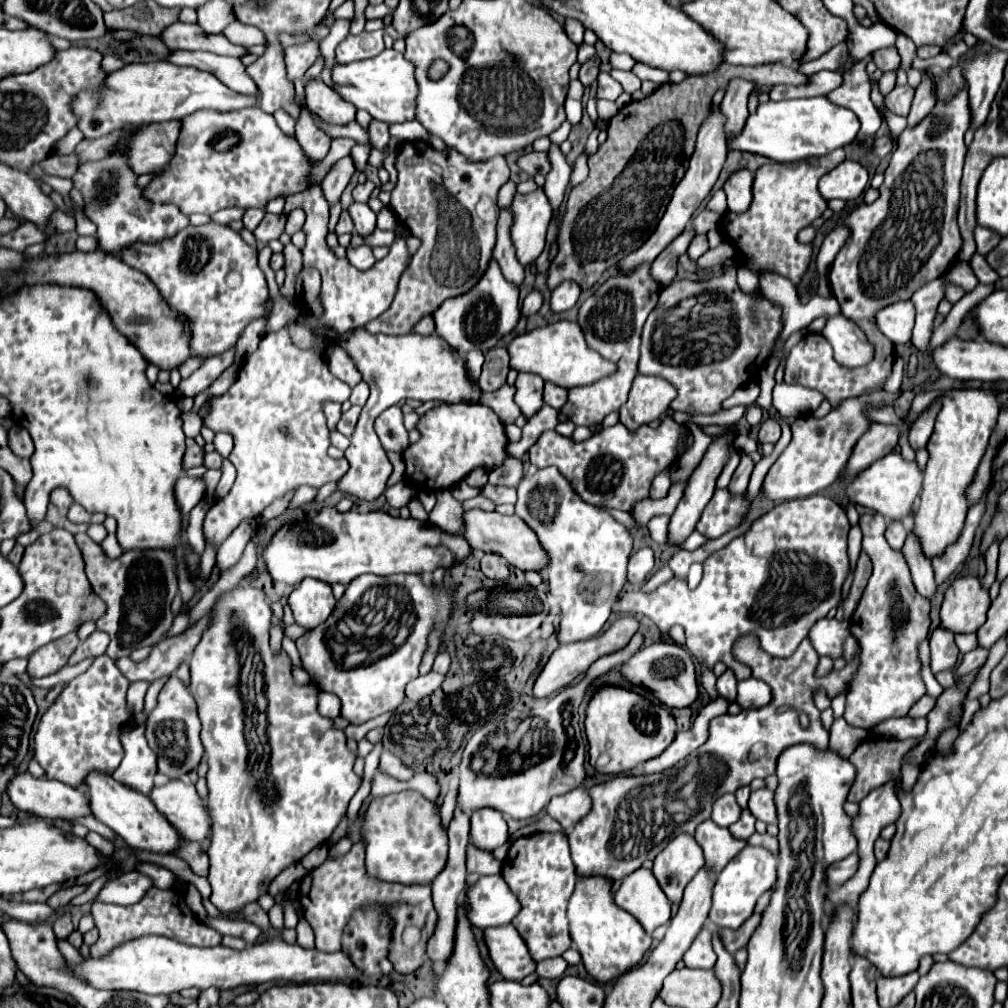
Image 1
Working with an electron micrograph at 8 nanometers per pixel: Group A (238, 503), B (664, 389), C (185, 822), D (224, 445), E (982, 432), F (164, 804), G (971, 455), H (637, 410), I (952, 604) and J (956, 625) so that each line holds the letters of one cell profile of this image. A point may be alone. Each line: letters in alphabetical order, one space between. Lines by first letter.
A
B H
C F
D
E G
I J

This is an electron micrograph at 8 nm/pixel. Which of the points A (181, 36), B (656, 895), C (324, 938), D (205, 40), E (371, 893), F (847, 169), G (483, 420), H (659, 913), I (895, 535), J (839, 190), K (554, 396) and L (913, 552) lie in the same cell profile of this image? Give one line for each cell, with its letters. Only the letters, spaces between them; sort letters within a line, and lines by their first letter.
A D
B H
C E
F J
G
I
K
L

